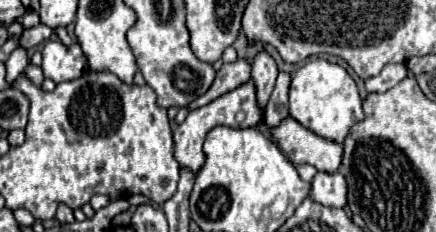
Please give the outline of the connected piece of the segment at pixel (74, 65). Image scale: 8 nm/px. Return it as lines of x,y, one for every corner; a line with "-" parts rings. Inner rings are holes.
46,42
42,56
44,56
42,62
44,76
52,78
56,84
76,80
86,72
84,52
78,44
64,46
62,42

